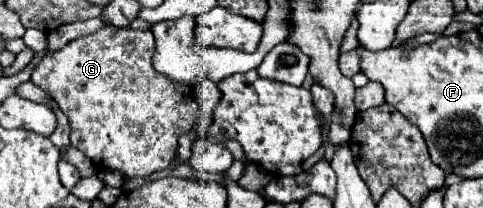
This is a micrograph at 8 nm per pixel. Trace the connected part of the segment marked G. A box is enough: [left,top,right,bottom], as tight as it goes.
[31,26,201,178]

